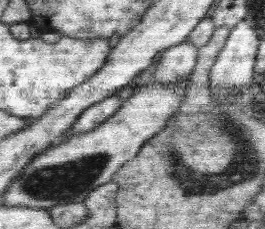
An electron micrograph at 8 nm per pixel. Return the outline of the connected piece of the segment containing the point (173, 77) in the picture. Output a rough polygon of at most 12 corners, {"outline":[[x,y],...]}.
{"outline":[[187,41],[163,51],[154,84],[187,79],[198,49]]}

